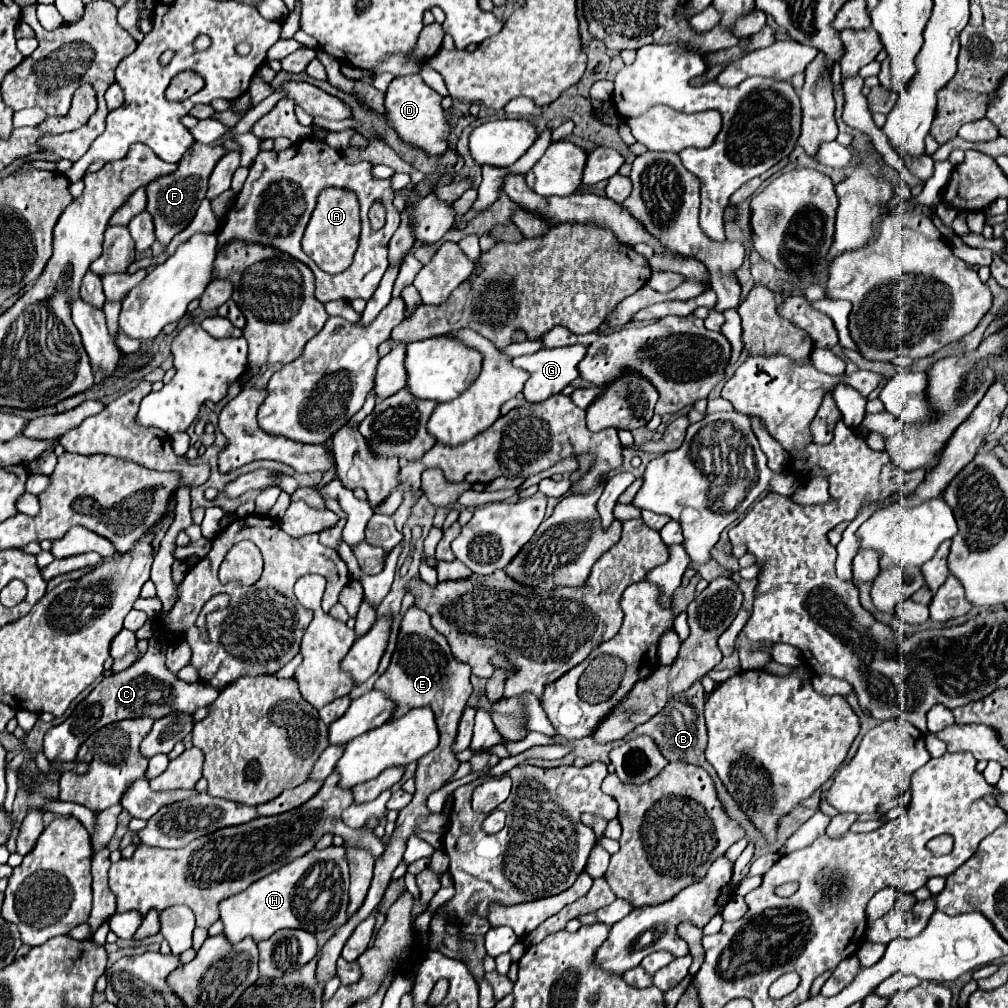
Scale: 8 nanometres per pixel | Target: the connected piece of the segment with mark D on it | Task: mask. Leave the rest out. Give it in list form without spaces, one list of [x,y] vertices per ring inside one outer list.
[[[420,74],[398,76],[392,80],[386,92],[386,122],[408,146],[420,148],[430,156],[442,156],[449,146],[450,122],[440,106],[442,96],[424,84]]]

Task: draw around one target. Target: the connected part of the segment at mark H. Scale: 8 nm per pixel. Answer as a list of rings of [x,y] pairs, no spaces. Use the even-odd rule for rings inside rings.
[[[330,846],[326,850],[312,850],[306,856],[274,870],[272,874],[256,880],[244,892],[230,896],[220,902],[220,918],[224,922],[224,934],[230,942],[240,942],[252,936],[256,942],[270,938],[274,932],[284,928],[300,928],[306,932],[322,932],[328,928],[338,928],[348,920],[348,862],[346,850],[342,846]]]

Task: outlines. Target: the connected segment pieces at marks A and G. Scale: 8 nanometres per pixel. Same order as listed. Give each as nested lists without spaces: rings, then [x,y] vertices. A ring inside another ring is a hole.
[[[326,188],[320,192],[312,218],[306,227],[301,245],[303,251],[328,274],[340,274],[352,264],[352,256],[360,238],[360,206],[358,198],[348,188]]]
[[[562,346],[552,350],[544,348],[532,356],[516,358],[514,366],[530,372],[530,380],[524,386],[526,400],[542,402],[554,394],[560,394],[580,376],[578,364],[584,356],[584,346]]]

